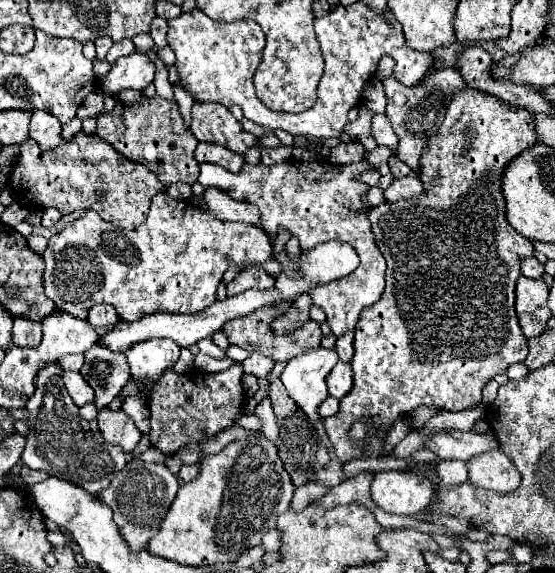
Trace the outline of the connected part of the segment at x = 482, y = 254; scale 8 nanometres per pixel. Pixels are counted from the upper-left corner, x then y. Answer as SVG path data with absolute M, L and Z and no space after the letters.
M465 88L461 92L457 92L453 96L453 102L449 102L447 106L447 114L445 114L445 120L443 124L439 126L437 134L427 140L423 152L421 152L421 162L419 162L419 180L423 182L423 192L417 196L417 198L411 198L411 200L399 200L395 204L379 204L375 208L371 208L367 212L367 218L373 226L373 234L375 234L375 244L377 248L381 250L385 262L387 262L387 270L385 270L385 292L381 296L379 302L367 306L365 310L361 310L361 316L359 316L359 322L355 326L355 356L351 360L351 368L353 368L353 388L351 392L341 400L341 412L337 416L331 416L331 418L325 418L323 424L325 424L325 432L331 440L331 446L337 454L337 458L341 458L341 462L349 462L349 460L355 460L355 458L361 458L365 454L363 446L349 438L349 428L351 424L357 420L357 418L367 418L371 414L375 414L373 418L381 420L383 426L391 426L401 414L409 414L413 412L415 408L419 406L435 406L435 408L441 408L441 410L449 410L449 412L461 412L461 410L467 410L467 408L473 408L477 404L481 404L481 392L483 388L487 386L487 382L497 376L497 374L503 374L511 364L517 364L517 362L523 362L529 354L529 348L527 348L527 338L519 326L519 320L517 320L517 314L515 314L515 284L521 276L521 260L527 260L527 258L533 258L535 254L535 248L531 244L531 240L525 240L523 234L515 232L513 226L507 222L505 218L505 198L503 198L503 190L501 190L501 178L505 174L505 168L509 166L509 162L513 158L517 158L521 152L525 152L527 148L535 146L537 144L537 130L535 130L535 118L527 112L527 110L521 110L521 108L515 108L515 106L505 106L503 100L495 98L495 96L489 96L485 92L479 92L479 90L471 90L471 88Z

